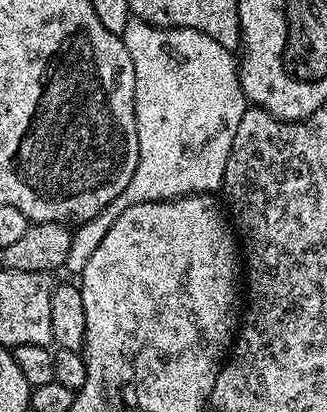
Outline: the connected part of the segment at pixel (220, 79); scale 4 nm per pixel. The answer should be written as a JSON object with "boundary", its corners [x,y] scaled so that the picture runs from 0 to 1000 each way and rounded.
{"boundary":[[[398,46],[376,83],[388,133],[413,163],[413,299],[425,328],[425,396],[401,444],[327,502],[315,502],[321,532],[364,532],[388,502],[425,493],[541,488],[554,478],[651,473],[685,451],[694,386],[719,347],[719,318],[731,318],[731,289],[743,289],[755,238],[737,216],[731,158],[716,131],[682,114],[645,85],[593,70],[492,70],[446,51]]]}

